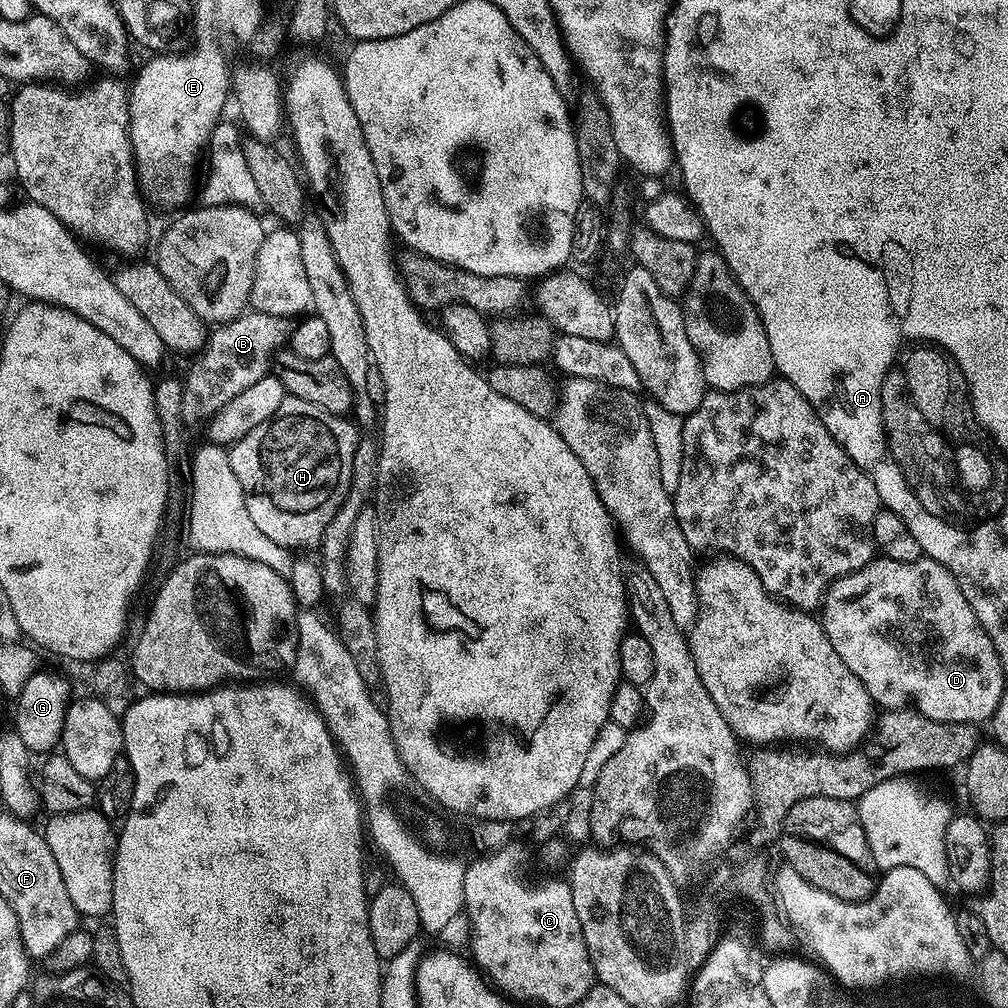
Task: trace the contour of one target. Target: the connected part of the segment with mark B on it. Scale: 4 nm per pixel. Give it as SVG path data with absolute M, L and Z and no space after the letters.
M245 310L241 316L225 324L215 325L196 360L182 376L182 418L185 425L200 424L215 412L224 412L226 402L238 398L246 386L254 386L258 378L269 375L273 359L289 343L290 324L285 317Z

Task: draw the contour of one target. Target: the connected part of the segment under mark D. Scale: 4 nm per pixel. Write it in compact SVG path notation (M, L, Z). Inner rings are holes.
M873 558L855 572L848 572L828 585L822 601L823 612L824 633L830 638L830 646L834 646L838 658L842 658L842 662L846 662L846 666L850 666L850 670L858 678L858 682L862 682L862 686L866 686L866 694L870 694L873 705L880 707L881 704L881 709L884 710L910 707L926 714L926 718L934 718L938 721L966 722L977 726L983 725L983 720L984 723L991 721L994 710L998 706L998 698L1002 698L1002 694L1006 691L1006 684L1004 684L1006 673L1002 670L998 650L994 650L994 642L990 642L990 634L986 634L986 630L978 622L970 602L966 602L966 594L962 594L962 586L956 581L954 574L950 574L950 570L946 570L946 566L942 566L937 560L921 558L914 562L900 562L887 558Z

